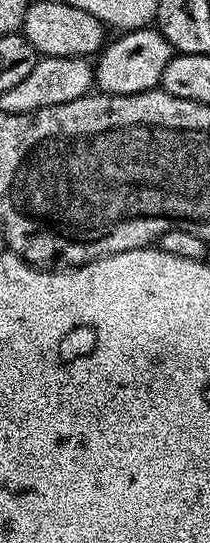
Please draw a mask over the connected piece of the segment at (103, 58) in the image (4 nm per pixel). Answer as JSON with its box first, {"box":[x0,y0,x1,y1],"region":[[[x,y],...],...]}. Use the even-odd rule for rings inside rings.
{"box":[95,25,174,94],"region":[[[152,25],[142,30],[127,30],[116,35],[95,58],[95,86],[103,94],[138,94],[160,87],[163,68],[171,64],[174,49]]]}

